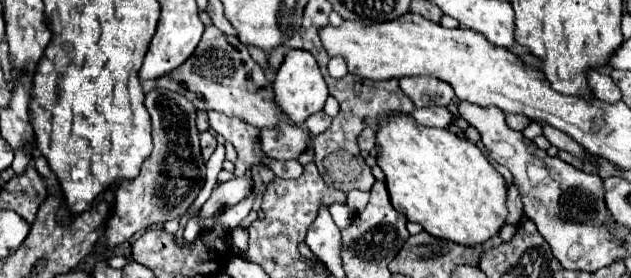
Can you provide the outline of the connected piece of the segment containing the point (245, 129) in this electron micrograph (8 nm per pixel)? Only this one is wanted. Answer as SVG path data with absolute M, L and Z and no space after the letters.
M207 112L209 118L209 126L225 136L237 150L237 162L235 162L235 176L243 176L247 170L251 170L253 166L265 164L263 158L255 152L255 148L259 146L259 130L247 122L243 122L241 118L235 116L225 116L219 112Z

